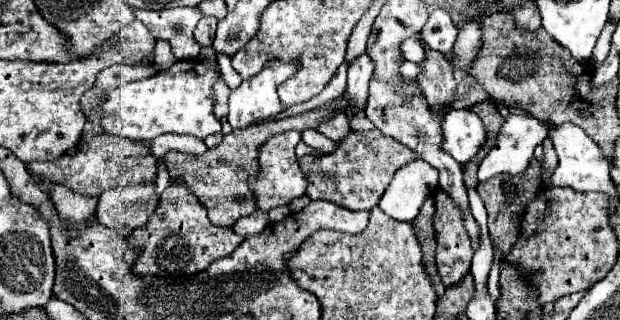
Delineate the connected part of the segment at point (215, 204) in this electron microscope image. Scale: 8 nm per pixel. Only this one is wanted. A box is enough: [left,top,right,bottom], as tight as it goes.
[164,94,346,226]

